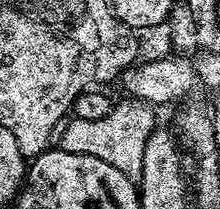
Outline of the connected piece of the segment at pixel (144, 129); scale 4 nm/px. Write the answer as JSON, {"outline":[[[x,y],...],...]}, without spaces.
{"outline":[[[123,98],[116,103],[105,118],[97,118],[97,122],[85,122],[72,119],[62,129],[58,137],[58,147],[69,154],[89,154],[93,158],[101,158],[101,162],[109,162],[109,166],[117,166],[125,178],[138,181],[141,178],[141,166],[145,162],[145,142],[149,142],[152,132],[157,127],[156,109],[143,100]]]}

